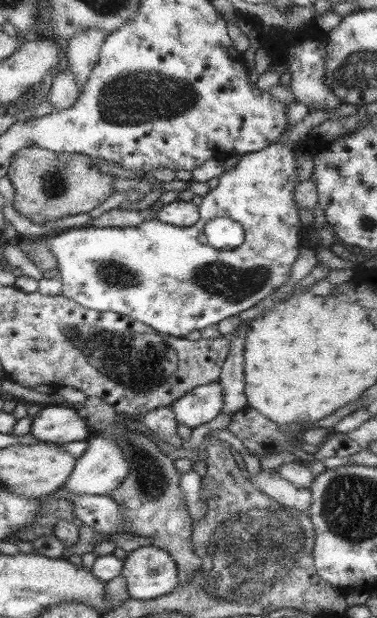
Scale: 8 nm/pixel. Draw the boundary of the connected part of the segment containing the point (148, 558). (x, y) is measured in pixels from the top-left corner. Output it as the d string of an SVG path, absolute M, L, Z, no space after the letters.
M153 544L129 551L120 575L125 577L127 594L133 600L151 600L169 595L180 584L178 568L170 552Z

